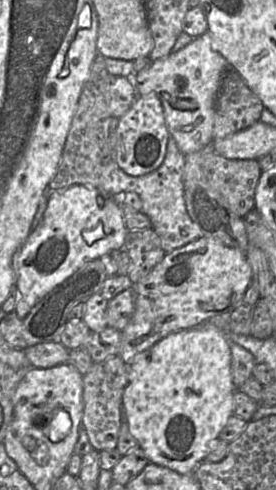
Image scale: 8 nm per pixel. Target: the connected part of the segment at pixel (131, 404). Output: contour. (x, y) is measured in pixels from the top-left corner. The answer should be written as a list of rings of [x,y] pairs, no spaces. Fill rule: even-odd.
[[[207,325],[173,332],[138,354],[129,367],[127,384],[122,394],[129,432],[151,463],[180,474],[194,473],[233,415],[235,390],[228,334]]]

